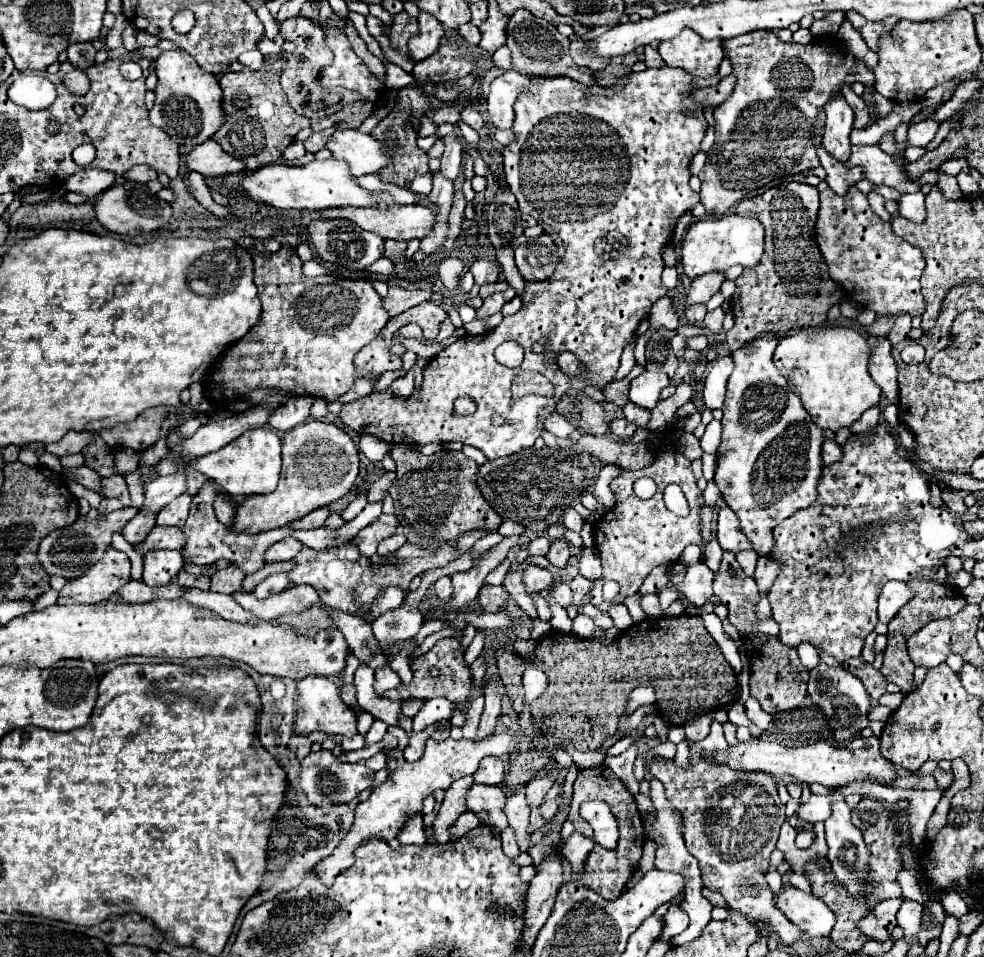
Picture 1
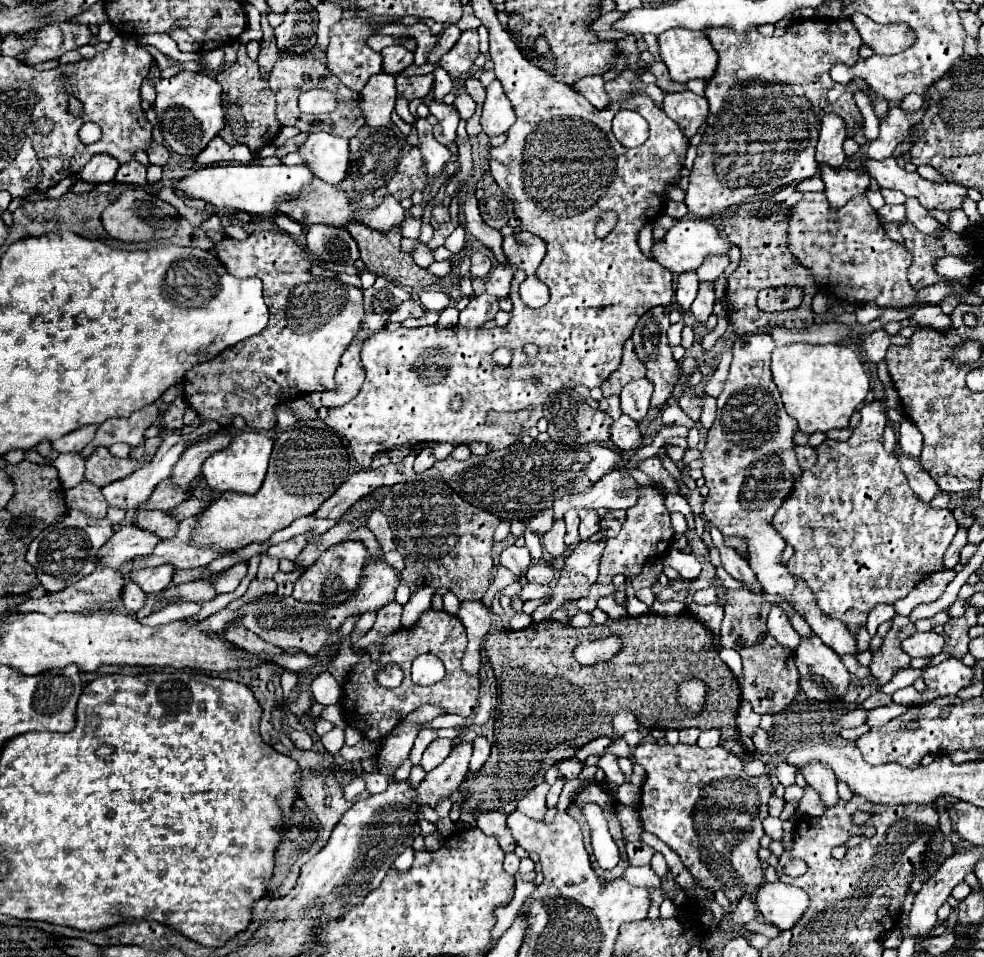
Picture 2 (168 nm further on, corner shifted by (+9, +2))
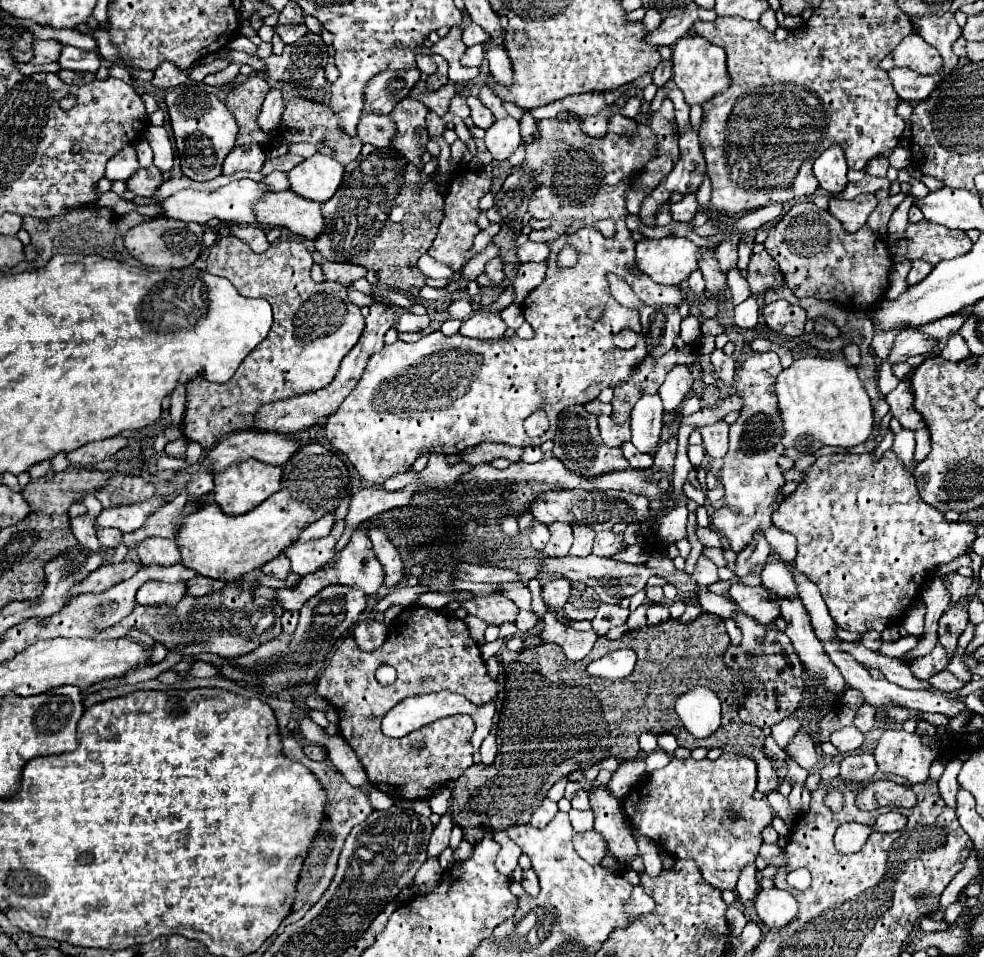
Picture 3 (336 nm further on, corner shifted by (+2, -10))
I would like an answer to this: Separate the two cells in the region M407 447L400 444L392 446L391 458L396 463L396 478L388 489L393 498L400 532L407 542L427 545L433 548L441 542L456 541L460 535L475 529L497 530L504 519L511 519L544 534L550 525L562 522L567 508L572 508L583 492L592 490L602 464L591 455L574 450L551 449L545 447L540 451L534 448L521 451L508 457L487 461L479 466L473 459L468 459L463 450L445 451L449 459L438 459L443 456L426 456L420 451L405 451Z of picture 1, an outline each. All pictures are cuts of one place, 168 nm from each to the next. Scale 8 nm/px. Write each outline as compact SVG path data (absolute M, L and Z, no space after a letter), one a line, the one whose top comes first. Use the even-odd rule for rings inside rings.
M400 444L392 446L391 458L396 463L396 478L388 489L393 498L400 532L407 542L433 548L441 542L456 541L460 535L475 529L497 530L504 520L485 501L477 486L479 464L468 459L463 450L445 451L443 456L426 456L420 451L405 451Z
M545 447L540 451L534 448L521 451L508 457L500 457L492 461L487 461L479 467L477 473L477 486L484 495L485 501L497 512L502 519L511 519L531 529L535 533L544 534L550 525L562 522L562 516L567 508L572 508L578 497L583 492L592 490L595 486L597 476L600 473L602 464L591 455L574 450L551 449Z

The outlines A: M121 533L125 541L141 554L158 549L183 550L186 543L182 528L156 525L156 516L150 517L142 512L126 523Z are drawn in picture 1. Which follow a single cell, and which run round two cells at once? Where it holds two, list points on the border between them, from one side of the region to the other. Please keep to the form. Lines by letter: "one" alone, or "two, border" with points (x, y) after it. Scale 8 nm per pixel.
A: two, border (156, 526), (145, 537), (135, 547)

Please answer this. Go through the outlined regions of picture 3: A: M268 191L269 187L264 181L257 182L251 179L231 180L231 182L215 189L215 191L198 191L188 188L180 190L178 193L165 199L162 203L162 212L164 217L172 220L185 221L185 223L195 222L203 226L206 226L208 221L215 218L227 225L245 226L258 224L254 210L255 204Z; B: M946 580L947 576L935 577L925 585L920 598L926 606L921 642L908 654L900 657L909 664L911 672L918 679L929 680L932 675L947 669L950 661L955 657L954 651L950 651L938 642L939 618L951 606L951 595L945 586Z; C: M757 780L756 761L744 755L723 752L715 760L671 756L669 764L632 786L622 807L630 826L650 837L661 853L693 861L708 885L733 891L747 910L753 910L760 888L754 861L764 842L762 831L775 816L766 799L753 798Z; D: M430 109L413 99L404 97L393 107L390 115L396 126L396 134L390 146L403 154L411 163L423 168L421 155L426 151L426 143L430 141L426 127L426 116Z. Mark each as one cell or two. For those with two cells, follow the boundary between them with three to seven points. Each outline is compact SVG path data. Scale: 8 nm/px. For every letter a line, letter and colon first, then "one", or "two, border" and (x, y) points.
A: one
B: two, border (938, 642), (926, 654), (915, 658), (909, 664)
C: two, border (753, 863), (749, 862), (740, 872), (736, 880), (734, 892)
D: one

